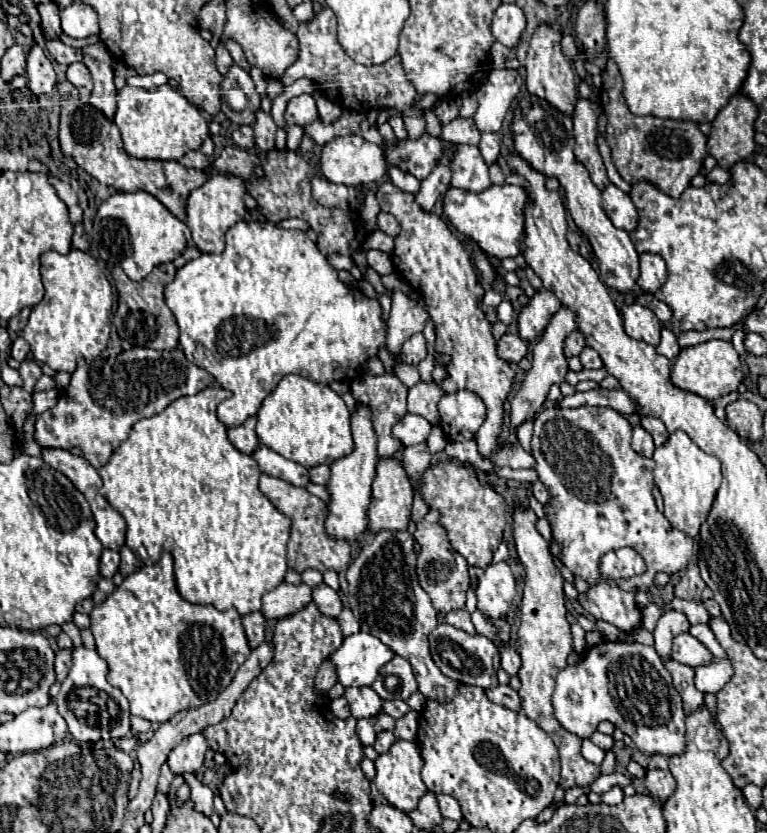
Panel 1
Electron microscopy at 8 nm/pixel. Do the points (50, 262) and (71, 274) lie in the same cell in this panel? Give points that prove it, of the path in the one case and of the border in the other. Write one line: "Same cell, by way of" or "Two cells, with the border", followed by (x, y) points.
Same cell, by way of (60, 267)

